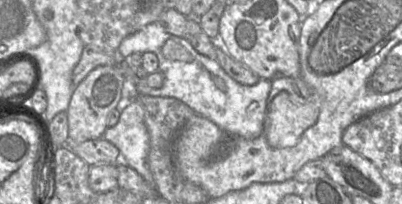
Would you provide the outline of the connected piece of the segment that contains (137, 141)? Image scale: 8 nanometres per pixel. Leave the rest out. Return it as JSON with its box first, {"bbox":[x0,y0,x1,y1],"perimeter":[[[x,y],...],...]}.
{"bbox":[102,100,154,187],"perimeter":[[[135,100],[125,107],[117,124],[107,127],[102,138],[115,145],[122,161],[154,187],[147,163],[150,136],[144,122],[144,108],[139,101]]]}

